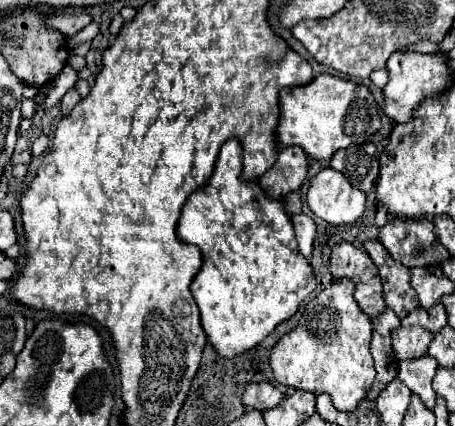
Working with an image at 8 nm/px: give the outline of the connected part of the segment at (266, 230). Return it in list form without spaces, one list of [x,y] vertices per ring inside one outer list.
[[[236,138],[224,142],[212,178],[184,204],[176,232],[182,242],[196,244],[202,252],[204,264],[190,290],[200,308],[202,328],[220,356],[236,356],[262,342],[280,322],[296,314],[300,302],[316,288],[312,266],[300,256],[284,200],[270,198],[264,188],[242,176],[242,144]]]

